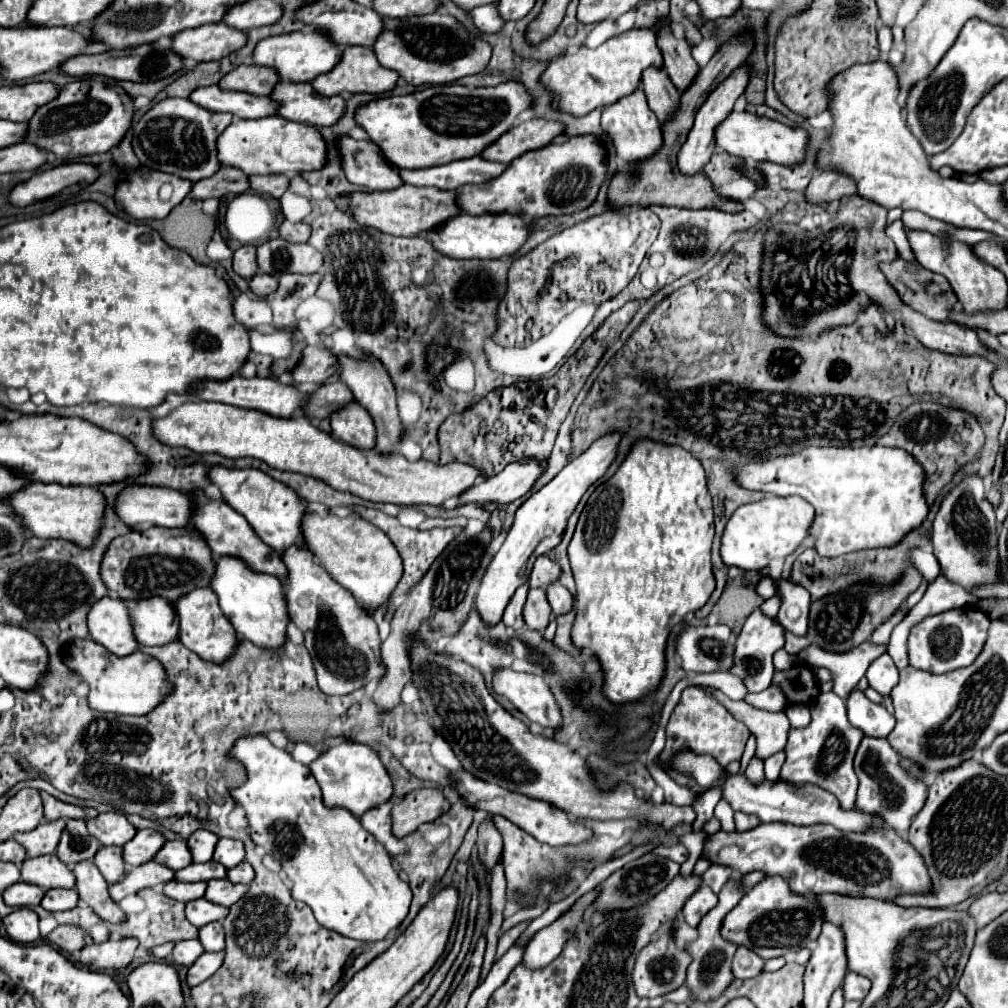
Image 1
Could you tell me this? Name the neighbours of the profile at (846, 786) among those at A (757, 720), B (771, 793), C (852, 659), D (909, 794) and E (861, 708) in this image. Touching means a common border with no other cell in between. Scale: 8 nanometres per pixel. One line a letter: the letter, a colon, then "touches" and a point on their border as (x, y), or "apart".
A: touches (786, 739)
B: touches (820, 788)
C: touches (838, 696)
D: touches (855, 772)
E: touches (850, 721)

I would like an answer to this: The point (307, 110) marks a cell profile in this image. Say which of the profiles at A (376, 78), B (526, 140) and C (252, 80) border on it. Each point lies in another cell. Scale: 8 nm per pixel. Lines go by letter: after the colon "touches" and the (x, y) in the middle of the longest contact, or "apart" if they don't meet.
A: touches (323, 94)
B: apart
C: touches (274, 87)

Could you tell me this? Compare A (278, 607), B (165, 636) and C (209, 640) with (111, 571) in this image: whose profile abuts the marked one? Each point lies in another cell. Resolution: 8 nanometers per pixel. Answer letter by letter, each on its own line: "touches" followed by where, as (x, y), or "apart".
A: touches (214, 573)
B: touches (157, 596)
C: touches (190, 592)

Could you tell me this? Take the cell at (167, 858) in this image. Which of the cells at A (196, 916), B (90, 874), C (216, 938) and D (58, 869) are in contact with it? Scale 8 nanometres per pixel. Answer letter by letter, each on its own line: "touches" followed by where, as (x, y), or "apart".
A: apart
B: apart
C: apart
D: apart

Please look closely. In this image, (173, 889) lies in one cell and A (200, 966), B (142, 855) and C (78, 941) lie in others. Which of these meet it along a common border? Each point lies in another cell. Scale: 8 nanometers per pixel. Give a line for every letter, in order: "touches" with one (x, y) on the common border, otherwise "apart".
A: apart
B: apart
C: apart

